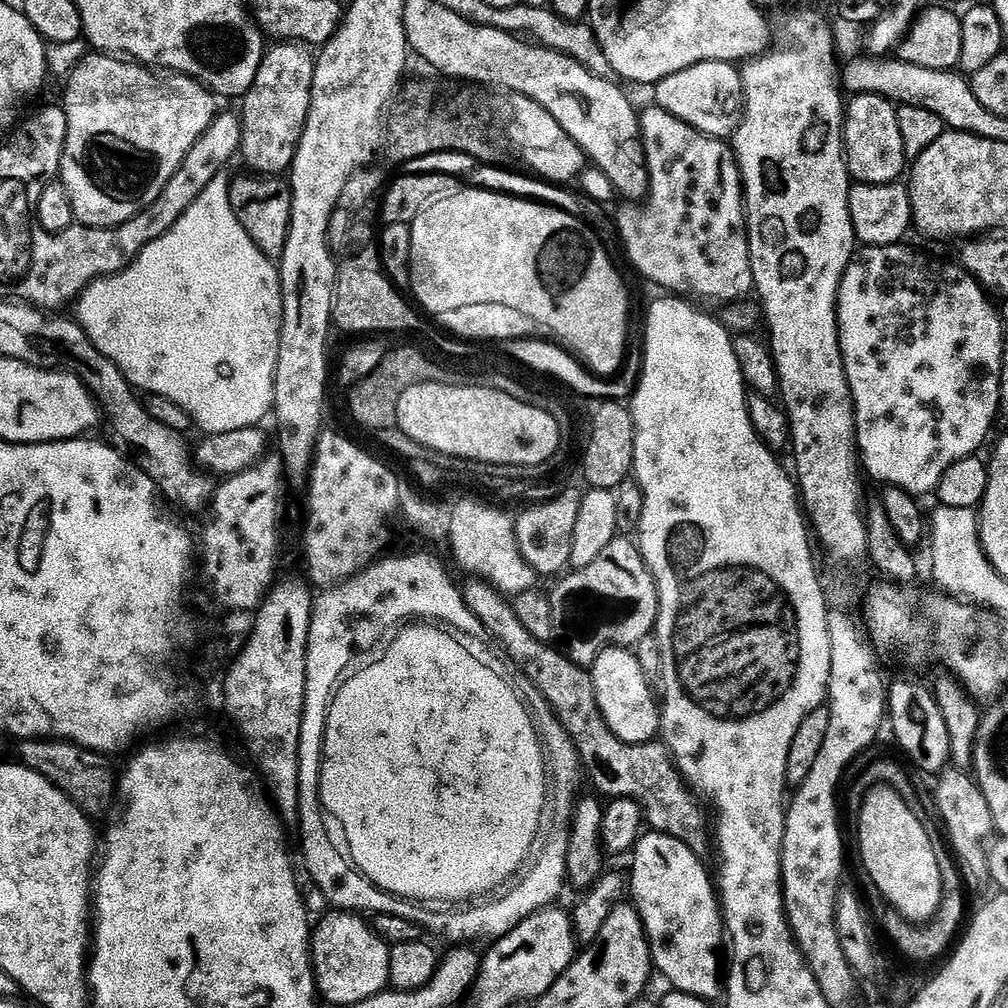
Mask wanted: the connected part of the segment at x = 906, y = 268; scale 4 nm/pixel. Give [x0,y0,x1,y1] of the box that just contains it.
[836,243,1006,498]

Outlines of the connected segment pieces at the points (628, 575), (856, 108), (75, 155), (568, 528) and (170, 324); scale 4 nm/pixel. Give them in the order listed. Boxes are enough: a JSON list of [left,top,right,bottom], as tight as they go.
[[550,538,660,669],[842,94,906,184],[58,54,218,228],[515,488,581,577],[74,174,283,436]]

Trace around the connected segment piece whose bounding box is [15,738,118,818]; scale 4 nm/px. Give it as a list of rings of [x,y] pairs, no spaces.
[[[41,738],[38,740],[22,740],[15,745],[19,763],[26,768],[33,768],[46,782],[50,782],[62,794],[66,794],[84,809],[89,817],[97,818],[104,812],[108,799],[113,799],[118,784],[112,780],[112,772],[103,764],[101,757],[95,752],[89,752],[86,748],[80,748],[71,744],[69,740],[58,740],[55,738]]]

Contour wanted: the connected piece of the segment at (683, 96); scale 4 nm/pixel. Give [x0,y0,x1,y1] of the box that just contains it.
[658,60,742,138]

